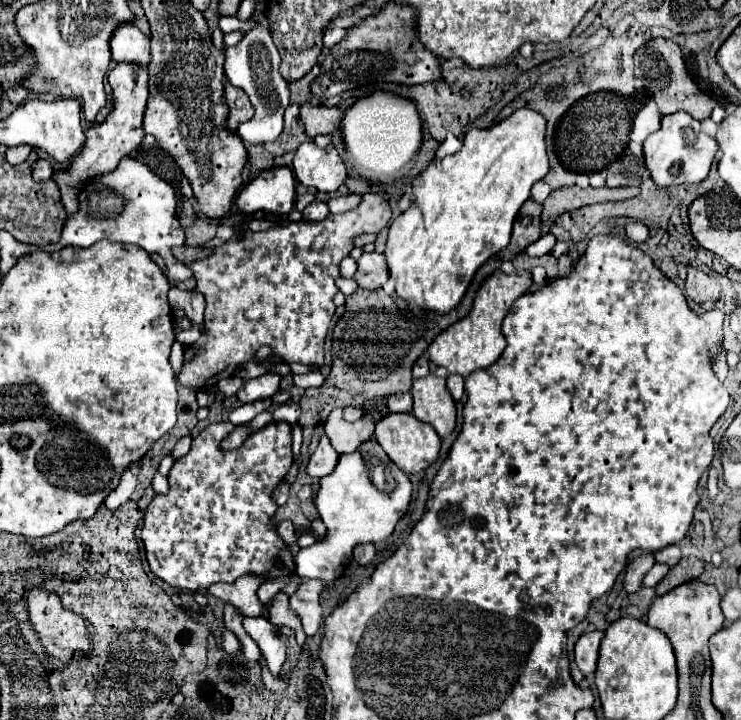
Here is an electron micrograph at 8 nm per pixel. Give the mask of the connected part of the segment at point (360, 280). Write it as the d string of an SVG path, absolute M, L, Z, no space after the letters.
M371 252L371 254L363 254L357 260L357 272L353 274L355 282L359 284L359 288L363 290L379 290L387 280L389 280L389 272L385 268L385 256L379 252Z

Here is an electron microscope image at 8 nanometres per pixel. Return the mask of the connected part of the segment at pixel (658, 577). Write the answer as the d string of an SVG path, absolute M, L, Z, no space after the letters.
M655 564L655 566L651 568L651 572L647 572L643 586L655 586L655 584L659 584L659 582L663 580L663 576L667 574L667 570L669 570L669 566L665 566L665 564Z

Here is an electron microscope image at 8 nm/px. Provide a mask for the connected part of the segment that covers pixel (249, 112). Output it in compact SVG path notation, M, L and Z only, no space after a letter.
M227 82L225 84L225 98L227 98L227 104L229 104L229 120L227 120L229 130L235 130L239 124L243 124L243 122L253 118L255 108L249 102L245 90L235 88L235 86L231 86Z

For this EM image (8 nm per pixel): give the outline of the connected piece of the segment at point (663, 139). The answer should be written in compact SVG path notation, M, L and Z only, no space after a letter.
M675 112L675 114L663 116L661 128L645 140L643 148L645 148L647 168L655 184L673 186L673 184L697 184L705 180L719 146L715 138L701 132L699 120L695 120L687 112Z

